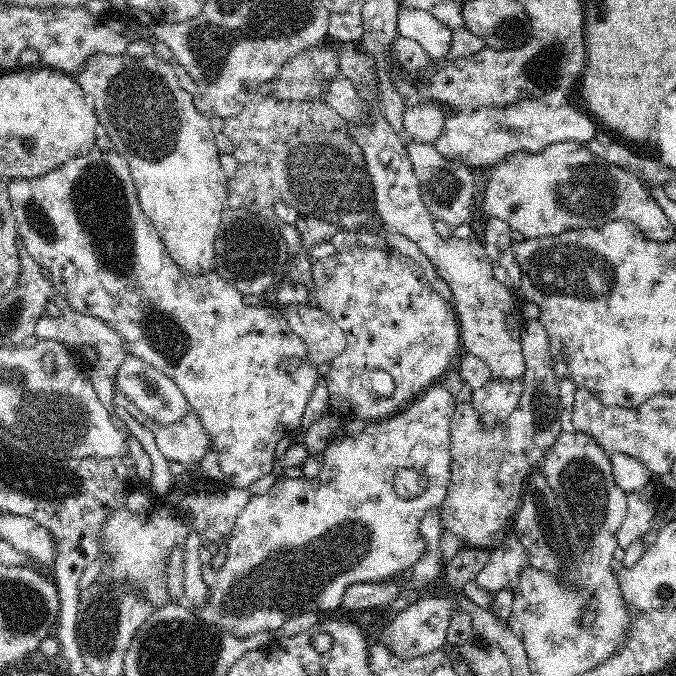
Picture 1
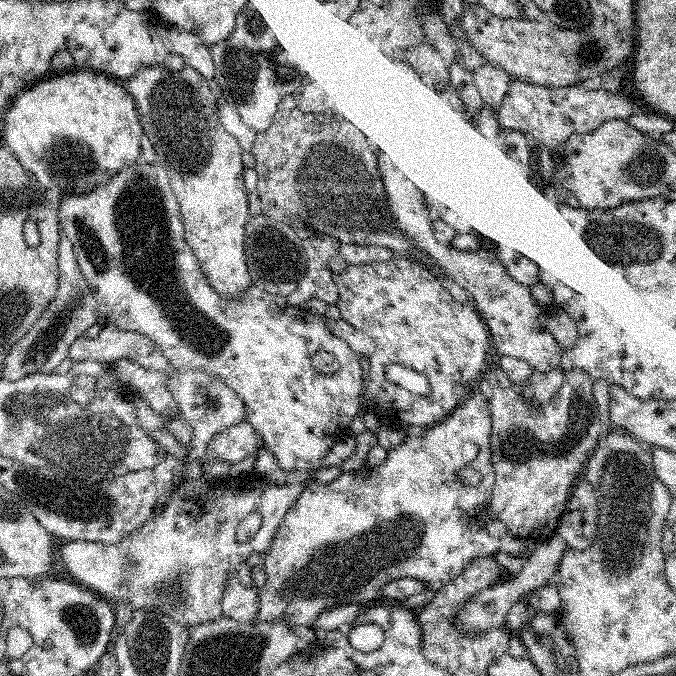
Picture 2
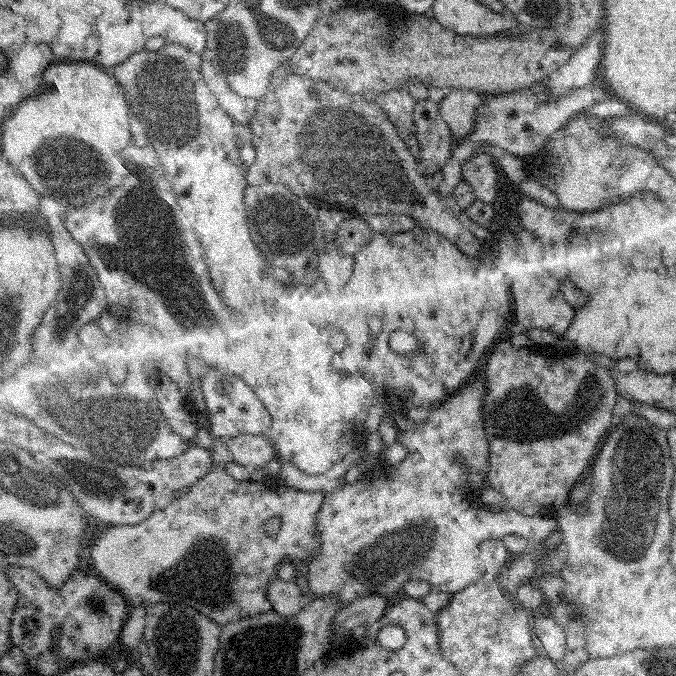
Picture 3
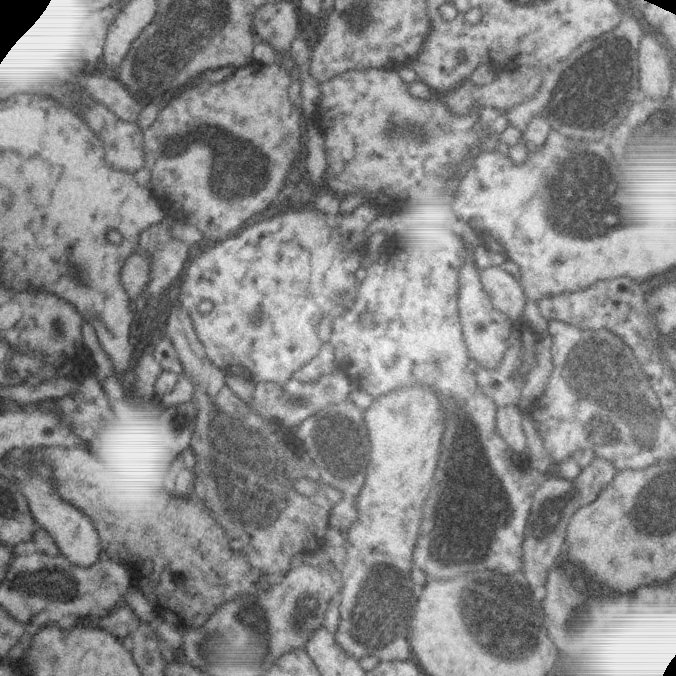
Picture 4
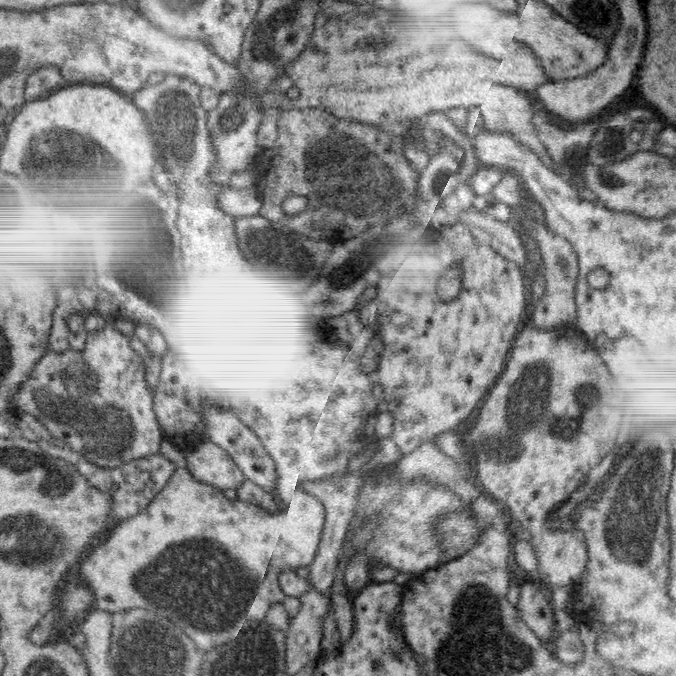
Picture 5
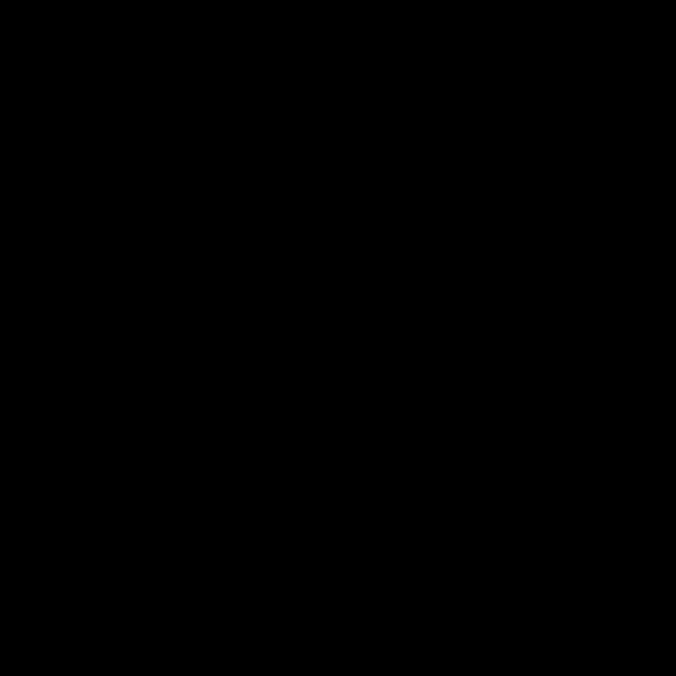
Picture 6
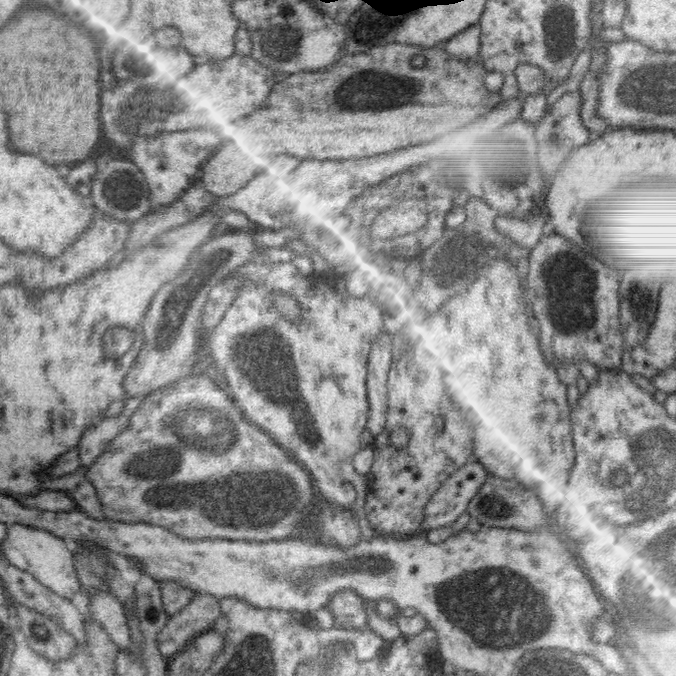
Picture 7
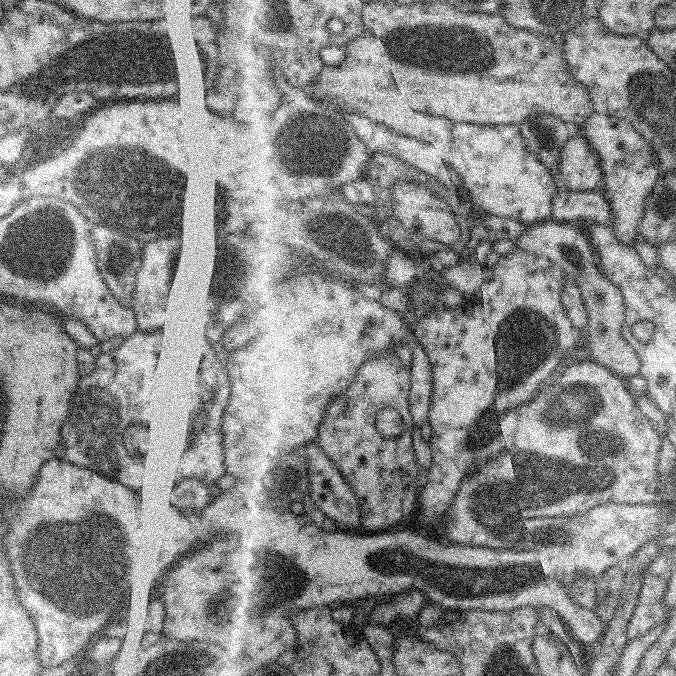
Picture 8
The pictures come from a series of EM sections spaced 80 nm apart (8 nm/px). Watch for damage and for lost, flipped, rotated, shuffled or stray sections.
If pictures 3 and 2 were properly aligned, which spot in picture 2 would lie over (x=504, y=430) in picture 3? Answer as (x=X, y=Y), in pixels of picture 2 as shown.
(x=502, y=455)

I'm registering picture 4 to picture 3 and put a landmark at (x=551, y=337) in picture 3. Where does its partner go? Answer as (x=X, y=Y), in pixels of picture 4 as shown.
(x=173, y=218)

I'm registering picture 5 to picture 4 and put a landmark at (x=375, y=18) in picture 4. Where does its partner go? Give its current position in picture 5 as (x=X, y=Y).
(x=459, y=612)

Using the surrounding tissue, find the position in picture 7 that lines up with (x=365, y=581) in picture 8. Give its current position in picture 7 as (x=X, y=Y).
(x=388, y=587)

